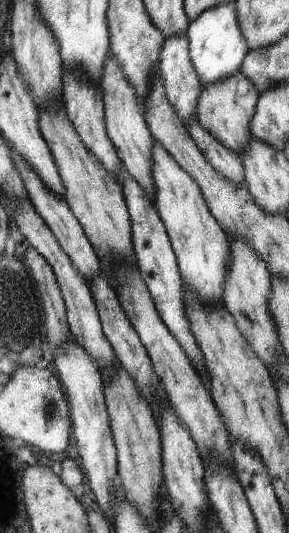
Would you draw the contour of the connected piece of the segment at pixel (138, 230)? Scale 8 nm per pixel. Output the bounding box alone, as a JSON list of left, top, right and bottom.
[120,165,199,368]

